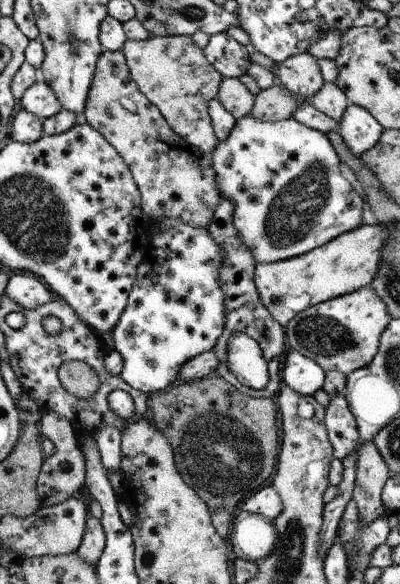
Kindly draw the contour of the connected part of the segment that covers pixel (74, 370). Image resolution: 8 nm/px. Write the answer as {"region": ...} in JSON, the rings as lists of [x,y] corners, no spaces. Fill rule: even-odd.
{"region":[[[72,360],[59,371],[62,384],[78,398],[91,398],[100,389],[97,373],[86,363]]]}

